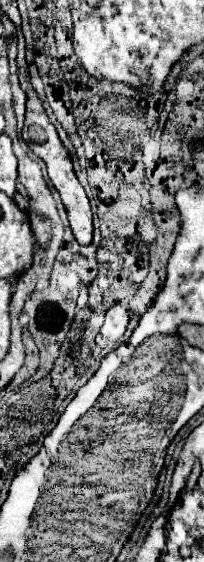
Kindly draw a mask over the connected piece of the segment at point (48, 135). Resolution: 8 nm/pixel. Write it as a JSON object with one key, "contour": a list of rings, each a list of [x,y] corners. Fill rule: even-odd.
{"contour":[[[27,95],[27,115],[25,115],[25,125],[23,125],[23,139],[25,143],[29,145],[29,149],[45,161],[47,165],[47,173],[49,173],[49,179],[53,183],[53,187],[57,189],[57,193],[61,195],[61,201],[65,205],[65,211],[67,211],[67,219],[69,219],[69,225],[71,225],[71,231],[77,239],[79,245],[89,245],[91,239],[93,239],[93,225],[91,225],[91,205],[89,205],[89,199],[81,187],[81,183],[77,181],[75,173],[73,173],[73,163],[71,163],[71,157],[67,153],[67,149],[63,147],[55,127],[51,125],[41,101],[37,95]]]}

